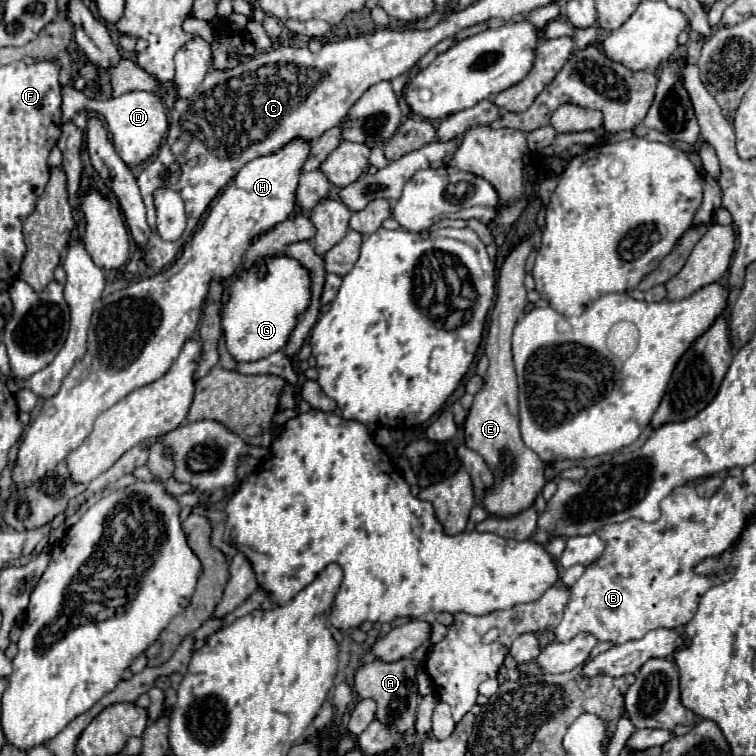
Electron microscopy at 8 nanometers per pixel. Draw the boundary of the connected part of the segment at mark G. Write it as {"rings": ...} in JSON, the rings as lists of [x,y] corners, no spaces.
{"rings":[[[288,256],[268,258],[266,274],[262,278],[256,276],[256,268],[240,270],[238,278],[230,284],[230,298],[222,308],[222,330],[224,330],[228,352],[236,360],[250,362],[250,360],[260,360],[282,350],[284,344],[288,342],[292,328],[296,326],[298,316],[308,308],[308,304],[310,304],[310,276],[294,258],[288,258]]]}

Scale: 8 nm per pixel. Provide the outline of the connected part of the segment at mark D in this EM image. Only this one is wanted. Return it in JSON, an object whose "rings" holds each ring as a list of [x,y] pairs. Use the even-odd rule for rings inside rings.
{"rings":[[[126,92],[112,100],[92,100],[88,110],[96,110],[106,118],[108,130],[112,132],[112,142],[120,158],[130,166],[138,166],[148,160],[160,148],[160,142],[168,130],[168,118],[162,98],[152,92]]]}

